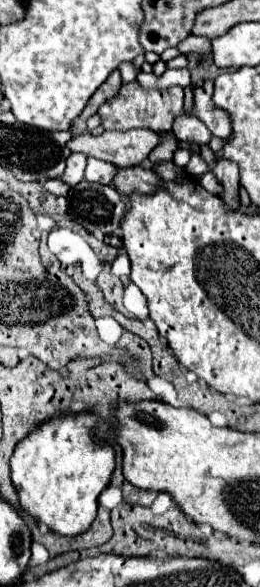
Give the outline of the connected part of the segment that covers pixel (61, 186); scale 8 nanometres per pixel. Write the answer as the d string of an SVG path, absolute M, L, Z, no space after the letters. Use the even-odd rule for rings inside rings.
M49 179L45 185L43 185L43 189L47 191L47 193L51 193L51 195L67 195L67 191L69 191L69 185L65 185L61 179Z

